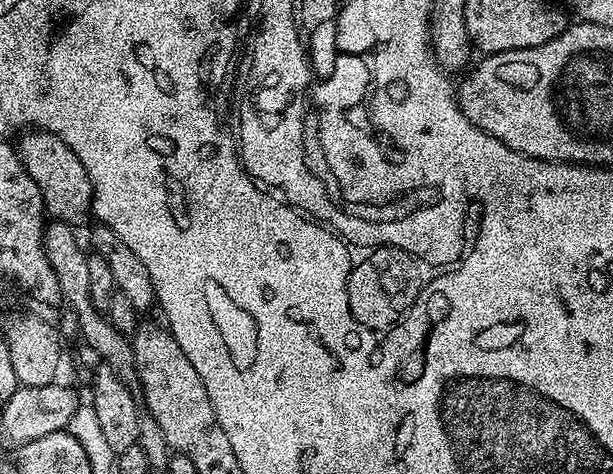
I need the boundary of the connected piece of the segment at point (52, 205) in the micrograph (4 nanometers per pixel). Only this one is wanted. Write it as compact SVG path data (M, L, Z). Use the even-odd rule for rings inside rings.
M28 131L21 137L24 138L18 141L20 158L30 179L34 179L34 183L38 183L38 191L42 191L47 216L53 221L65 221L67 225L79 226L79 221L86 220L92 213L92 184L90 175L86 175L86 167L82 167L82 159L78 159L78 155L74 155L74 151L70 151L70 147L66 147L66 143L58 139L58 135L50 135L43 131Z

